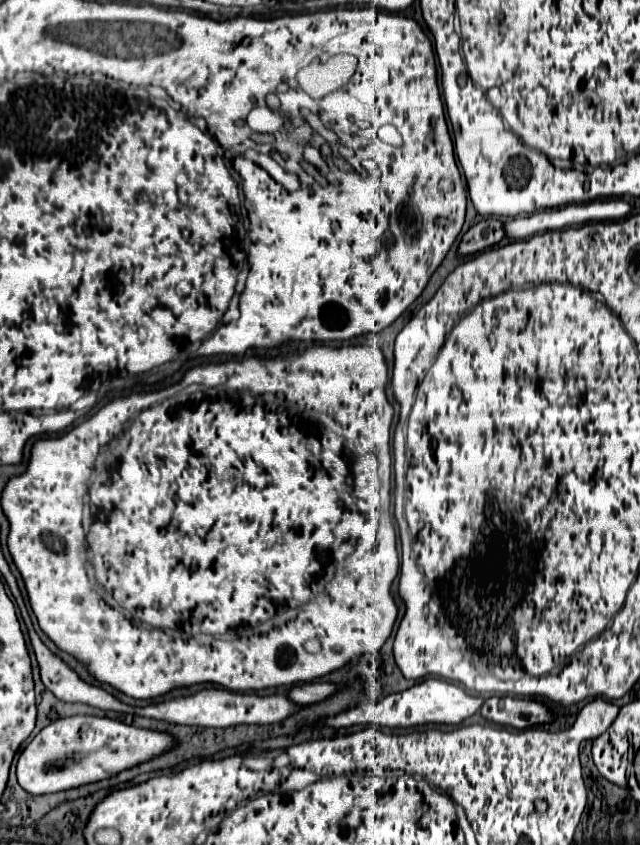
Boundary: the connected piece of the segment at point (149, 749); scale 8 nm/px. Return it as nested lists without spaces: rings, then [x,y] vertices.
[[[74,715],[52,721],[24,747],[16,775],[22,789],[32,795],[56,793],[112,777],[130,765],[138,765],[138,761],[146,761],[146,757],[154,757],[154,753],[162,753],[162,749],[170,749],[170,737],[162,737],[162,733],[150,733],[108,717]]]

